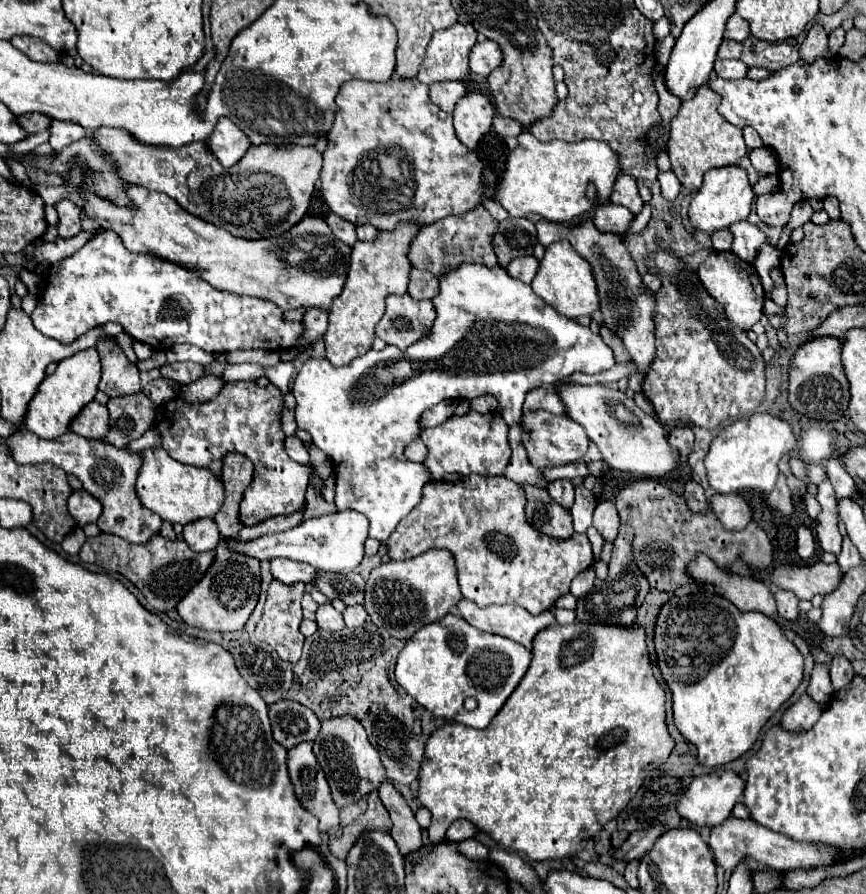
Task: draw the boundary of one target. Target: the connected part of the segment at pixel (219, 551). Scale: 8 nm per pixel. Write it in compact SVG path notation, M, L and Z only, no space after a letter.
M221 540L221 544L215 548L215 564L209 568L203 580L197 586L193 586L187 592L187 596L177 604L177 612L189 626L201 630L217 630L217 632L241 630L257 604L259 590L261 590L259 560L233 556L233 552L225 548L225 540Z

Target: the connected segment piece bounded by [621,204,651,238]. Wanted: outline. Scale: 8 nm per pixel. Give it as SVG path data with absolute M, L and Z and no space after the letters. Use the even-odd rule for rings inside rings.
M645 204L645 210L643 210L637 218L633 218L633 222L629 224L627 232L625 232L625 234L621 234L621 238L625 238L627 234L637 234L637 232L641 232L641 230L647 226L649 218L651 218L651 206L649 206L649 204Z

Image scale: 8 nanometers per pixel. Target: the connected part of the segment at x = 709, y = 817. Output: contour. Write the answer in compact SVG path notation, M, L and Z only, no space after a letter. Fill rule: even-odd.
M715 770L715 772L709 772L705 776L693 778L687 792L681 796L681 800L677 802L675 808L677 808L677 812L683 820L687 820L695 826L717 826L717 824L721 824L723 820L727 820L731 816L733 806L743 796L743 788L745 788L745 782L735 772Z

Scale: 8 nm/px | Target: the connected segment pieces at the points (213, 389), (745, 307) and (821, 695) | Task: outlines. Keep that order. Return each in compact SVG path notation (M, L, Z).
M205 374L197 382L193 382L191 386L185 386L181 390L181 396L185 396L185 400L189 400L189 402L203 402L203 400L215 398L219 394L219 390L223 388L223 384L225 384L223 376Z
M711 252L699 266L697 274L705 288L709 288L709 294L725 306L725 312L733 324L747 332L755 322L759 322L759 318L763 316L765 290L761 286L757 270L751 264L747 264L739 256L733 256L733 252Z
M815 664L813 672L811 672L811 682L807 686L807 694L809 694L811 700L815 700L819 704L827 704L831 700L833 688L831 688L831 680L829 680L827 666Z

